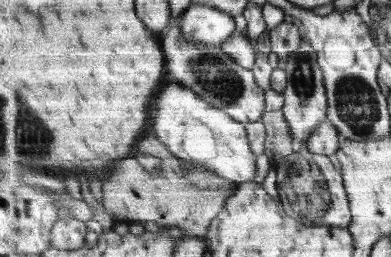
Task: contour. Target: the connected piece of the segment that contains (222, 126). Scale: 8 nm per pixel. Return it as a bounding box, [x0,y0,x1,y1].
[152,80,256,192]

